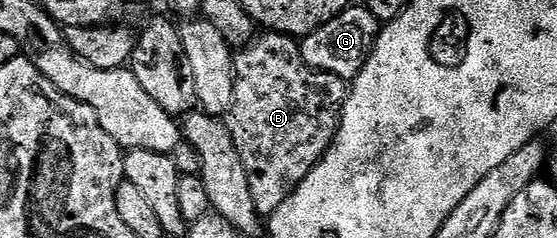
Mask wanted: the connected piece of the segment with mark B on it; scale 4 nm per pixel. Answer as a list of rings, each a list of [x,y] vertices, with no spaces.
[[[261,32],[235,54],[234,64],[234,99],[226,114],[226,124],[238,151],[238,159],[242,161],[246,183],[250,185],[250,199],[254,201],[261,218],[267,219],[274,211],[278,211],[278,207],[282,207],[282,203],[286,203],[298,183],[310,175],[312,168],[331,147],[340,125],[340,110],[344,108],[349,86],[338,75],[311,69],[304,62],[300,41],[289,37],[287,33]]]

